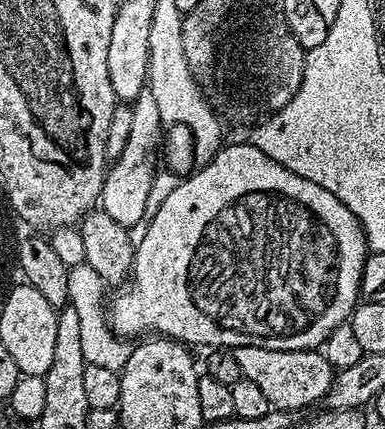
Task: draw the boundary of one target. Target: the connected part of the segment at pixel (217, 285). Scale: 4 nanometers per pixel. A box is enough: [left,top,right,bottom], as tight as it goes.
[109,140,369,350]

